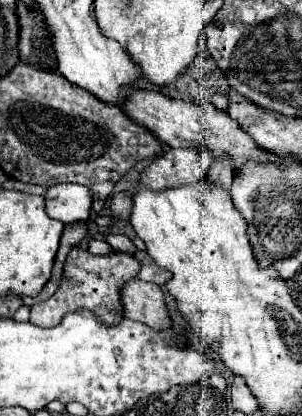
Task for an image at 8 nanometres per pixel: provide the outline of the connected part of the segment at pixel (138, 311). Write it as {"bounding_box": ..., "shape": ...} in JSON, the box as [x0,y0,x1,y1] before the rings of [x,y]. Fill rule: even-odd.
{"bounding_box":[123,279,171,331],"shape":[[[131,279],[123,289],[125,317],[139,321],[155,331],[165,331],[171,327],[171,317],[165,307],[163,291],[155,283],[141,279]]]}

